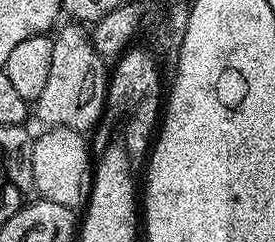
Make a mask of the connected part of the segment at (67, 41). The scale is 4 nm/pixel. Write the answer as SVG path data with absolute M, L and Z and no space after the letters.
M68 24L52 35L51 73L43 92L39 92L35 103L35 118L46 127L62 126L72 130L89 132L89 129L107 110L106 59L99 56L93 47L90 31L81 24Z

